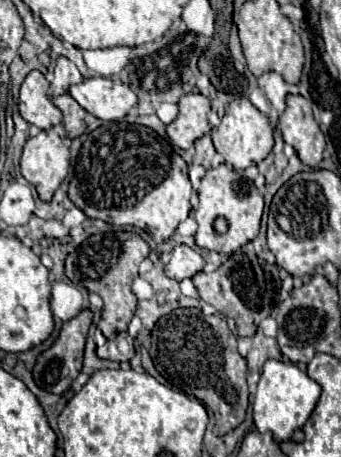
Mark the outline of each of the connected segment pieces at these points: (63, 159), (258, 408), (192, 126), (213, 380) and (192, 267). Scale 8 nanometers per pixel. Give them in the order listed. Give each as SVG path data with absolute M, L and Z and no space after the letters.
M61 124L40 131L38 136L28 138L28 142L24 144L20 172L30 184L34 184L34 188L42 200L46 200L46 202L52 200L52 194L56 192L56 188L60 186L60 182L66 178L71 169L71 149L78 145L80 145L80 138L75 140L68 138L64 134L64 127Z
M266 360L258 390L254 396L254 424L258 432L270 430L274 434L274 440L290 440L296 430L304 426L304 422L310 418L316 402L320 396L320 386L306 376L304 370L300 370L296 364L280 362L280 360Z
M192 92L184 94L178 106L180 114L172 124L166 126L166 134L172 145L188 150L194 140L210 132L210 124L206 118L210 112L210 100L198 92Z
M178 308L170 314L162 316L154 330L152 330L152 344L150 344L150 356L156 366L156 370L168 378L172 384L180 384L178 390L182 390L188 396L196 396L200 402L204 402L216 418L216 434L224 436L228 430L242 424L248 408L248 386L246 386L246 360L236 350L236 336L228 330L226 320L220 316L204 316L198 308Z
M182 244L172 250L170 262L166 264L166 276L174 280L184 280L202 272L202 268L204 268L204 258L192 248Z

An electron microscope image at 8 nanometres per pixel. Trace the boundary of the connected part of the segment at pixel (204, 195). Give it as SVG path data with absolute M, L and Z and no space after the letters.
M220 164L218 168L210 168L202 178L202 184L198 188L198 198L200 204L194 214L198 222L198 232L194 238L200 248L218 254L232 254L234 250L238 250L240 246L248 244L258 236L264 198L258 194L252 180L244 178L230 166Z

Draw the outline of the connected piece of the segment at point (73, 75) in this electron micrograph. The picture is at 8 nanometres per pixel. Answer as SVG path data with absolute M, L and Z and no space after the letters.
M60 56L58 62L56 62L56 70L54 70L54 80L50 84L50 96L60 96L60 94L66 94L68 88L72 84L78 84L82 82L82 74L78 72L76 64L72 64L68 58Z

